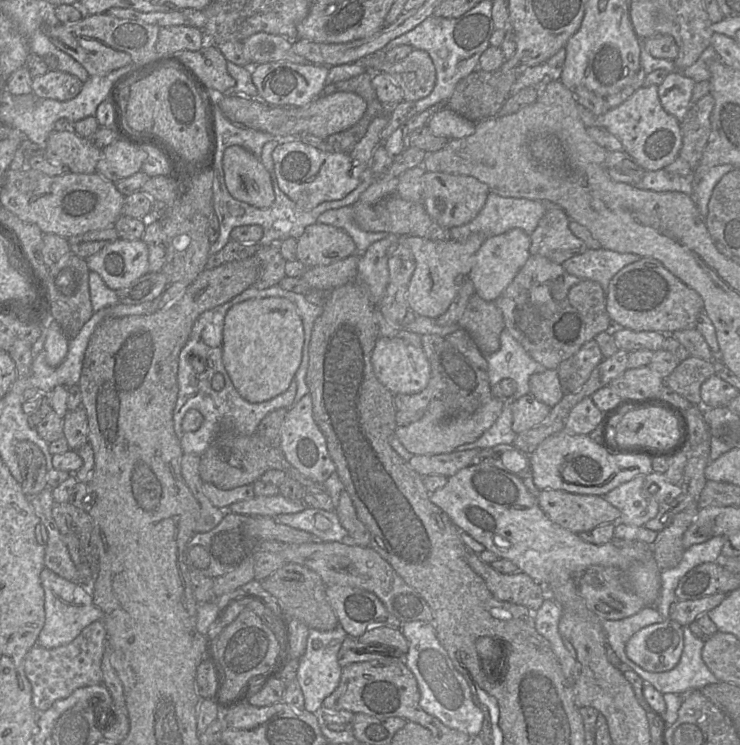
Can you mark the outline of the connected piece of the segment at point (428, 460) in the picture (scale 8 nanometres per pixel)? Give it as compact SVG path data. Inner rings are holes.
M474 448L437 455L413 455L408 464L422 477L427 475L450 477L459 470L475 464L480 450L482 449Z

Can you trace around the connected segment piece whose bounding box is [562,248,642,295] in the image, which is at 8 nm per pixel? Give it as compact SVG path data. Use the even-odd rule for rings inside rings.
M605 248L588 249L583 254L575 255L566 260L562 266L565 271L580 279L592 280L598 282L605 291L605 295L611 279L614 275L626 265L638 261L640 257L633 253L619 253Z

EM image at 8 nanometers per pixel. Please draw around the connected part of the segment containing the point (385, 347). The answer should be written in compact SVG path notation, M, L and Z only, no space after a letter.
M380 336L373 348L371 361L376 377L393 395L419 393L430 380L431 367L423 348L398 337Z

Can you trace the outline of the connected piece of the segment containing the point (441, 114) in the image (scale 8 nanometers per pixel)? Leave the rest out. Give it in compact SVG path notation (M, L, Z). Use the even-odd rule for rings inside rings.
M448 106L435 112L426 126L437 136L450 139L463 138L473 133L476 123L462 117Z

